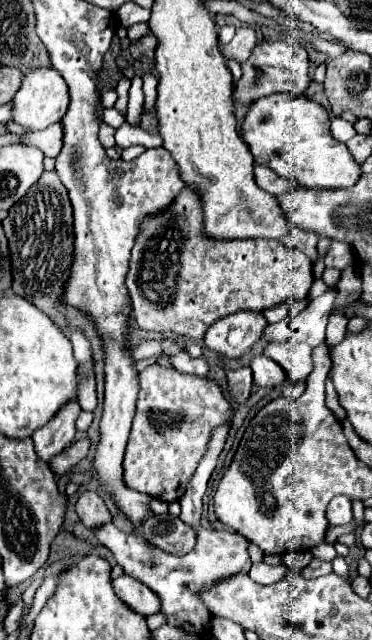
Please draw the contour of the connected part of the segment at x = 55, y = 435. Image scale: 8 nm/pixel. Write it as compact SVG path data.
M75 396L43 428L33 432L31 438L35 442L35 452L39 454L41 460L47 462L49 458L53 458L71 444L75 436L75 420L79 412L81 412L79 396Z

